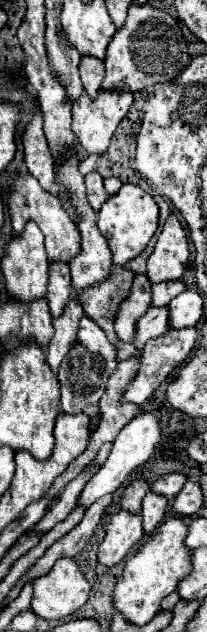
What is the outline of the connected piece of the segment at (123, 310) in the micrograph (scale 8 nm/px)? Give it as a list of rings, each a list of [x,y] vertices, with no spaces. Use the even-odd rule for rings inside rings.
[[[136,274],[130,296],[120,304],[116,318],[114,318],[114,330],[120,340],[130,342],[134,338],[134,324],[138,322],[138,316],[150,308],[150,296],[152,296],[152,284],[146,276]]]

